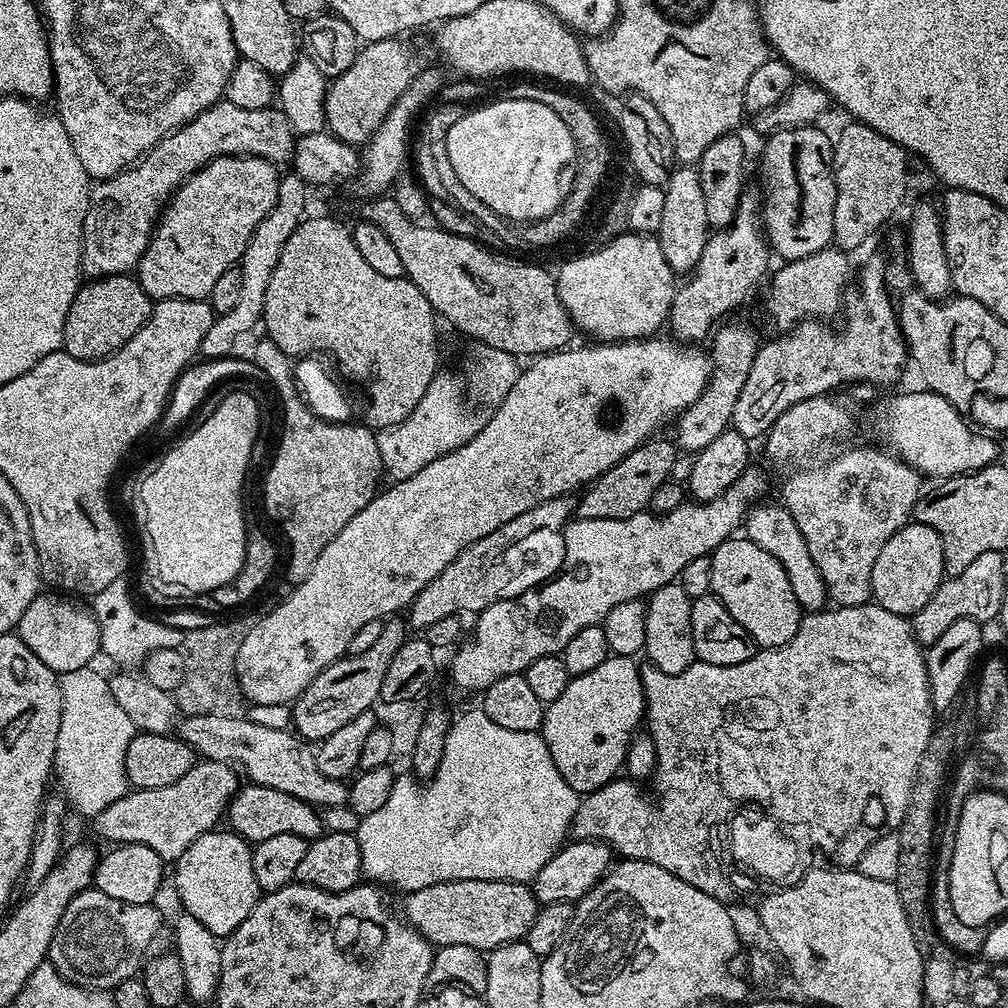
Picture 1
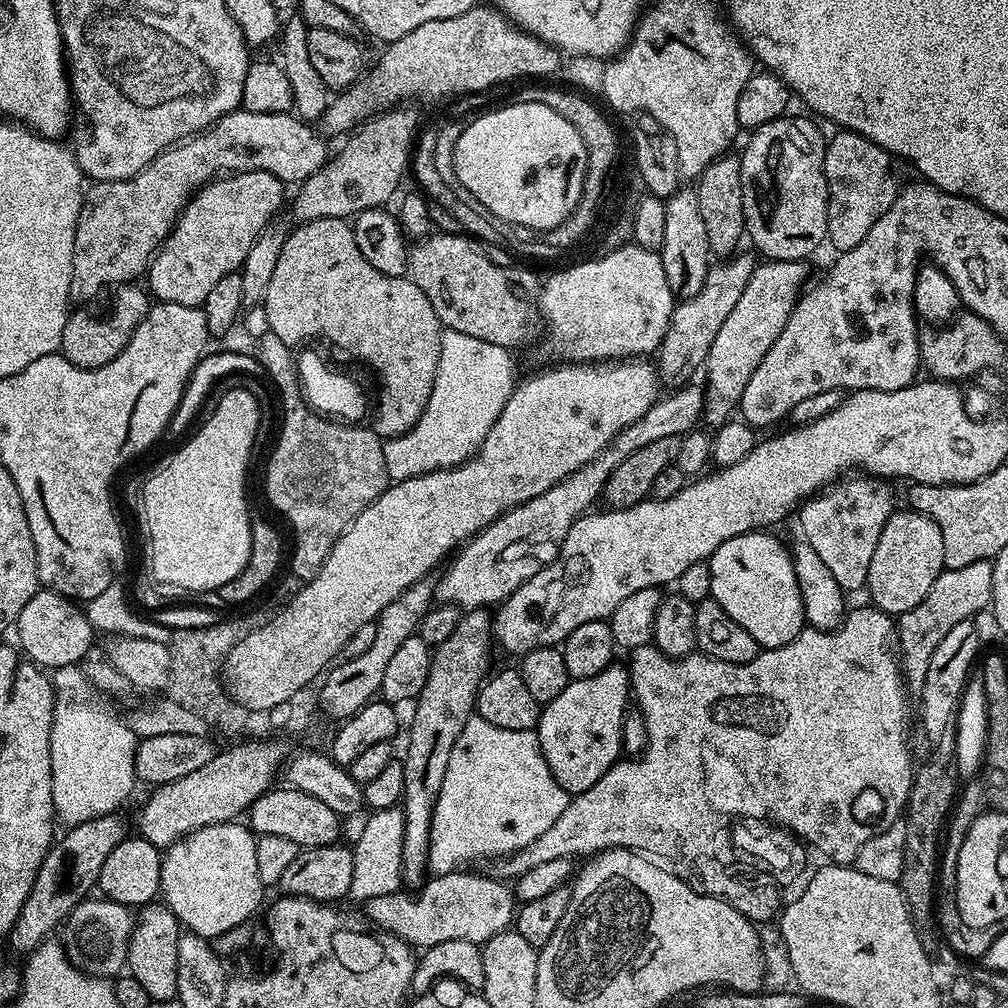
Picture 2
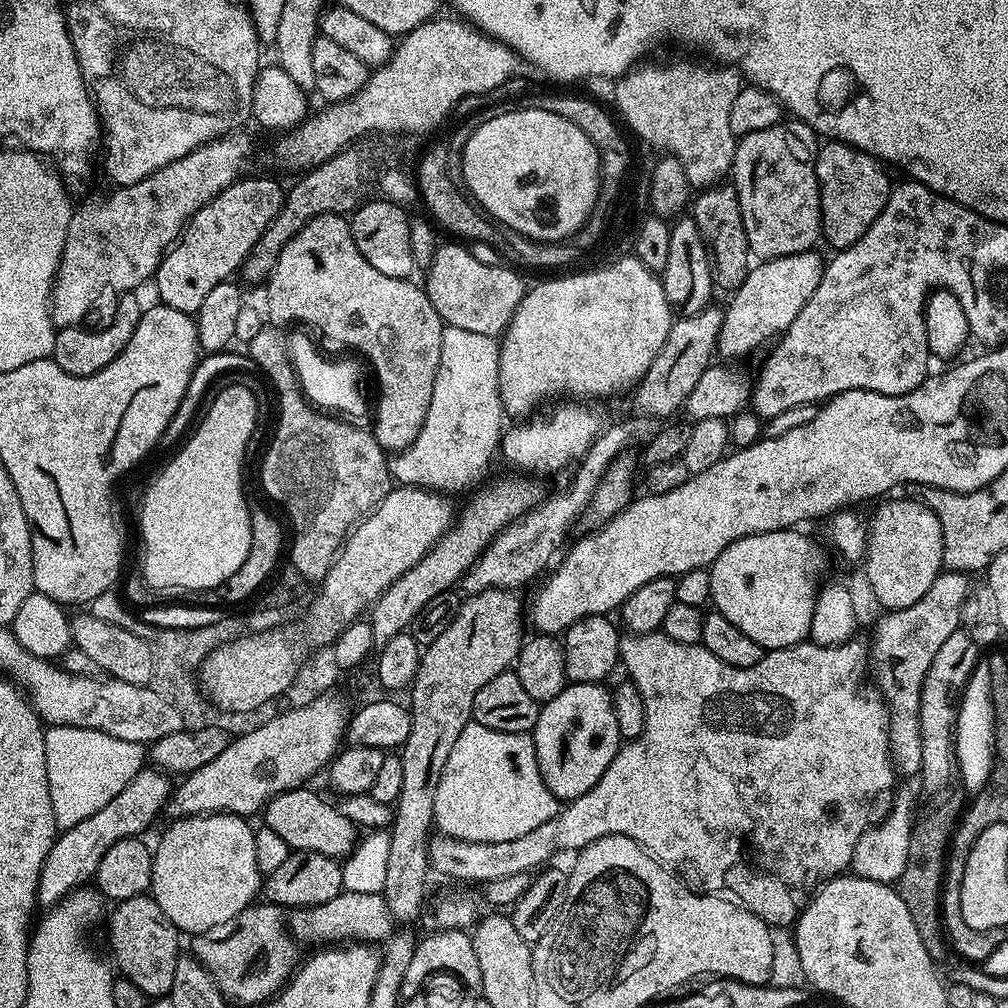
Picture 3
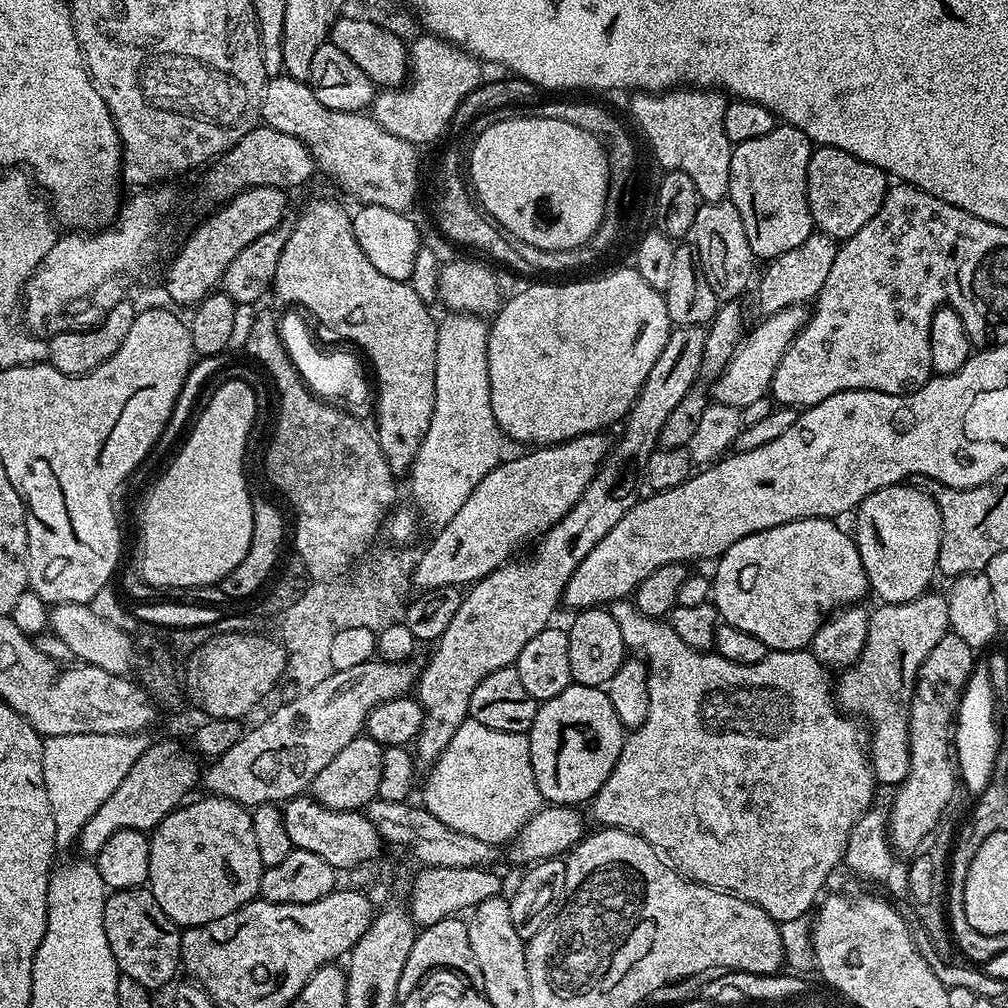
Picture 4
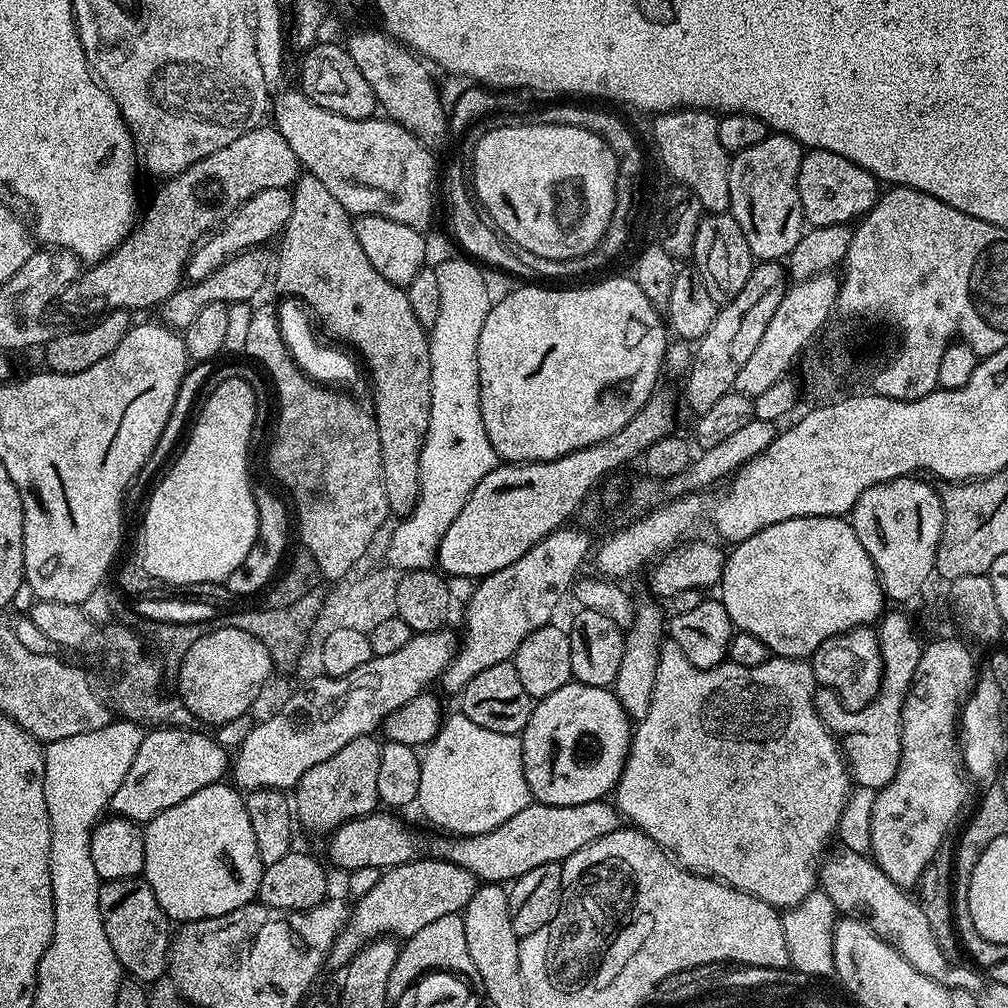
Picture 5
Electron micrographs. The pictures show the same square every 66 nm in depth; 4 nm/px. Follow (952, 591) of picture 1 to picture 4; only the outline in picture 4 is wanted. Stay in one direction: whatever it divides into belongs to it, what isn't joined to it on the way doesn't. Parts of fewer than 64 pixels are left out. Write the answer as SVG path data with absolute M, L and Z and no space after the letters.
M929 590L923 596L914 598L910 602L902 602L901 604L885 604L881 603L880 608L872 608L868 614L868 629L866 630L866 646L862 650L859 660L855 665L849 667L848 672L844 672L838 676L838 681L834 686L834 699L845 713L851 714L853 717L861 718L865 716L868 719L868 724L872 727L872 736L870 732L870 739L867 741L866 747L868 749L868 759L871 763L873 773L876 778L877 785L884 786L884 784L892 784L891 786L898 786L910 774L912 767L910 766L910 710L912 709L912 702L916 698L916 679L920 673L922 662L926 662L926 658L930 654L930 650L934 650L934 646L938 646L938 642L942 642L944 636L949 635L949 622L948 622L948 597L944 594L939 594L935 590Z

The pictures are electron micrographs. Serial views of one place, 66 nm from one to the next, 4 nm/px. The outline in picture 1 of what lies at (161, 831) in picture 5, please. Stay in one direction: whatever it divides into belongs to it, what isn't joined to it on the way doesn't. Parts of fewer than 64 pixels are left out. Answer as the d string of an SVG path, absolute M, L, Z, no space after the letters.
M213 830L201 834L174 861L174 868L176 868L176 896L180 899L181 904L179 907L190 913L198 922L202 922L202 926L206 926L206 930L210 930L216 937L227 938L247 918L250 910L254 910L254 906L262 893L254 878L252 848L248 841L243 840L231 830L220 831Z

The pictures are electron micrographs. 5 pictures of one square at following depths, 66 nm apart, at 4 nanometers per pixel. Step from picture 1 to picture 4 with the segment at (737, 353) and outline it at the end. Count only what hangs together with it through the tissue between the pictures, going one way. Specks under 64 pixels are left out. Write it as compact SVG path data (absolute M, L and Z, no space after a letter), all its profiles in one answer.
M816 230L810 238L806 238L806 242L802 242L802 246L794 246L794 250L786 250L786 254L767 261L768 269L758 276L760 297L757 298L756 304L761 308L761 313L781 312L783 308L795 304L807 305L815 301L824 289L824 283L830 274L830 266L834 266L837 247L837 241L831 240L826 233Z

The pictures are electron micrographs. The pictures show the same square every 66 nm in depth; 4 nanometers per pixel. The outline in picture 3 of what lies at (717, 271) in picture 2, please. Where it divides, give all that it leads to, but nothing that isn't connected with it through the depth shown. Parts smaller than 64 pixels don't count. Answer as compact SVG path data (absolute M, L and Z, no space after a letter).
M709 306L700 312L695 312L692 316L680 316L673 319L670 334L666 334L666 342L662 342L662 350L658 350L654 362L650 362L650 370L646 370L639 384L635 385L634 393L636 394L632 398L631 409L635 415L661 418L660 416L670 416L683 407L690 390L698 386L698 378L702 378L702 374L713 363L712 356L717 355L716 336L720 333L720 327L724 321L724 308L716 307Z

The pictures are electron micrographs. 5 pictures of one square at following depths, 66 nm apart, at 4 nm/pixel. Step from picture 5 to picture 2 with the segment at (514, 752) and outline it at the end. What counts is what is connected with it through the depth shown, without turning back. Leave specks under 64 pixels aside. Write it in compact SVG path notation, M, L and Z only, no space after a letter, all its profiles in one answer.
M473 714L469 716L466 726L462 726L462 734L458 734L458 742L454 742L454 750L450 750L450 766L446 766L446 778L442 778L442 790L438 794L438 802L432 811L428 867L436 874L454 872L461 866L471 865L468 864L471 860L484 860L487 856L492 856L491 858L509 856L511 852L528 848L530 842L534 842L536 838L542 838L542 834L546 834L546 830L550 830L550 826L554 826L554 822L558 822L562 810L566 810L569 799L570 793L562 786L558 786L554 774L550 774L550 766L542 754L535 731L502 730L502 726L490 726L490 722L486 722L482 717Z

